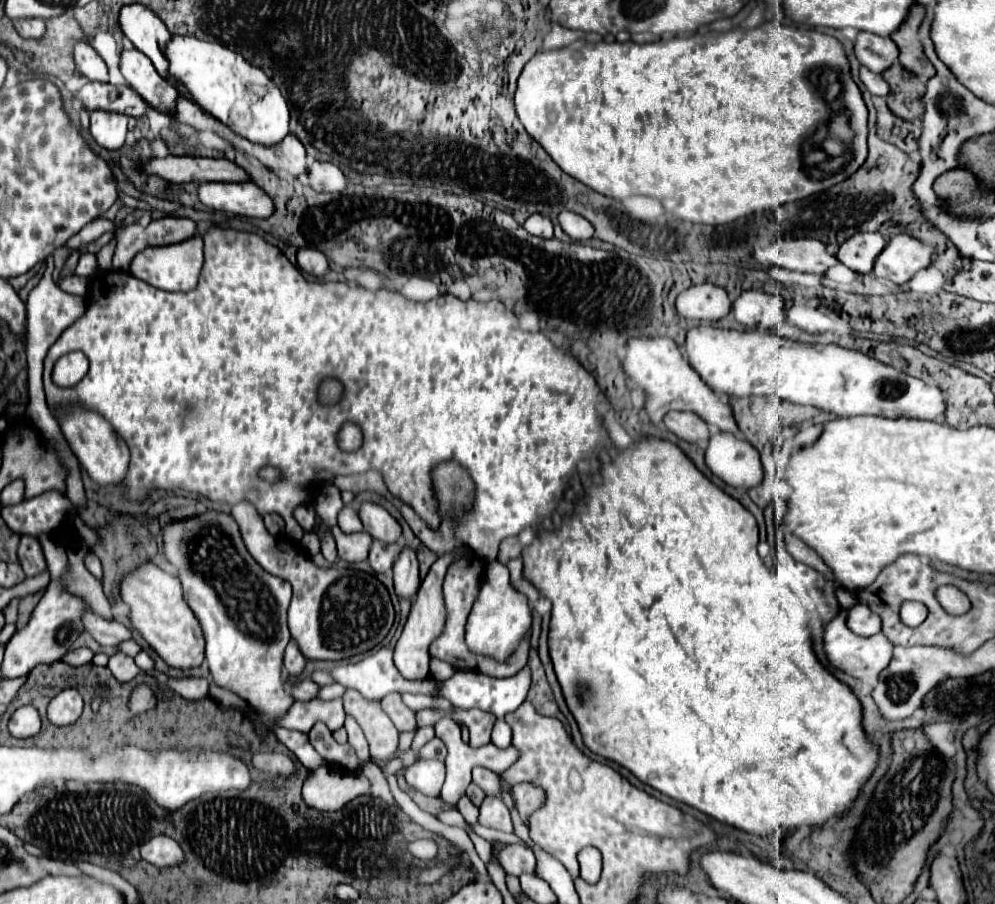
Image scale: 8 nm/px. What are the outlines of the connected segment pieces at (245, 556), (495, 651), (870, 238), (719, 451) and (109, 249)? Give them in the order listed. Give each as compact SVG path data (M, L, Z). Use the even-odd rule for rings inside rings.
M206 511L200 517L192 517L192 519L176 521L168 525L164 529L164 555L178 569L178 577L184 585L184 597L188 605L194 609L204 629L205 661L214 683L218 687L224 687L236 693L248 705L258 709L258 713L264 713L266 717L270 717L274 721L270 731L276 735L280 743L284 743L298 757L302 765L306 765L308 769L322 767L324 759L314 751L306 733L276 725L276 721L282 715L286 715L286 709L290 709L294 703L294 697L286 693L284 683L280 681L284 649L290 643L290 631L286 625L286 611L288 611L290 597L292 597L290 583L262 571L262 567L250 557L250 553L242 545L238 525L232 521L228 513L220 513L220 511Z
M497 560L491 562L488 565L486 581L468 617L468 625L466 625L468 647L474 653L490 655L494 659L506 659L506 655L510 655L514 647L517 647L524 636L530 632L531 624L532 616L528 600L512 587L508 568Z
M856 233L840 245L836 255L846 267L858 273L870 273L884 247L886 239L880 233Z
M714 433L706 449L706 465L726 485L752 489L764 479L758 451L742 437Z
M112 239L108 245L104 245L100 249L100 253L98 253L98 265L100 265L102 271L106 271L106 269L112 267L112 257L114 257L114 247L116 247L114 243L116 243L116 239Z

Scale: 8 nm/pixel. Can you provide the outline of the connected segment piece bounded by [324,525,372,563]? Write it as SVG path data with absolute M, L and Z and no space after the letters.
M338 525L332 527L324 527L336 541L338 547L338 557L346 563L360 563L368 559L368 551L370 551L370 543L372 537L366 531L360 533L342 533Z

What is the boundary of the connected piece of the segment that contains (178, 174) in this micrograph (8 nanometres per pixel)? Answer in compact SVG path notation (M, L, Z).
M176 157L150 159L144 165L146 173L160 175L170 183L202 183L202 181L250 181L250 175L228 159L206 157Z

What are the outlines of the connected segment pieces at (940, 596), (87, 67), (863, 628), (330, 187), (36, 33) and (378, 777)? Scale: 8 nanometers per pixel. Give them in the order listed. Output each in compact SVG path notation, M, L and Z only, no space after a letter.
M942 585L936 589L936 599L942 608L951 615L960 615L966 613L970 607L970 601L952 585Z
M78 41L74 45L74 61L76 61L76 69L82 77L86 77L90 81L104 81L104 83L108 81L108 67L90 43Z
M856 603L848 609L848 627L862 637L870 637L880 633L880 617L866 605Z
M312 163L306 171L306 177L314 191L324 193L338 193L344 191L344 187L348 185L348 179L334 163Z
M22 19L22 21L16 21L14 27L26 39L42 39L46 33L46 25L42 19Z
M366 765L366 775L370 777L370 783L372 783L372 795L374 797L380 797L384 799L386 803L394 803L394 797L390 793L390 787L388 787L388 781L384 779L382 771L376 767L376 765Z

